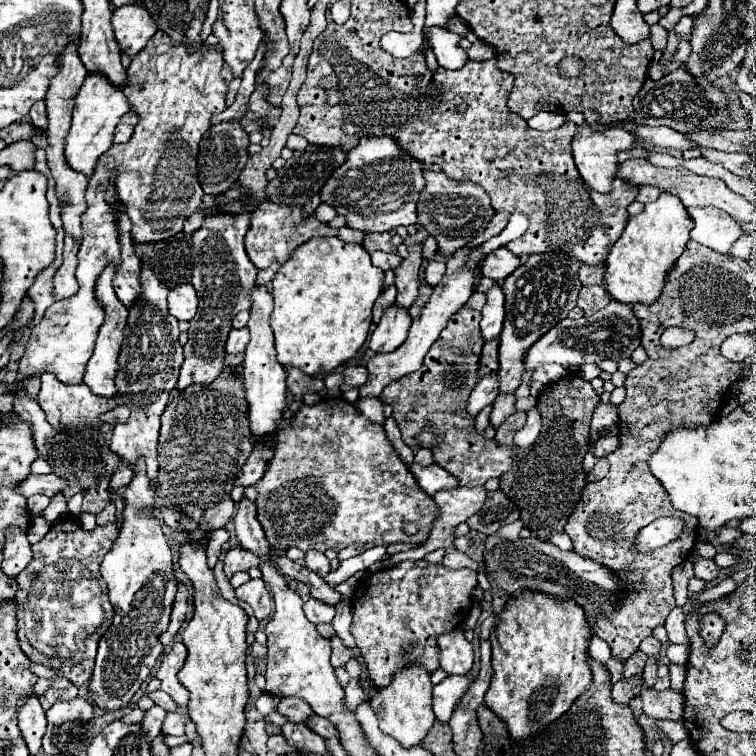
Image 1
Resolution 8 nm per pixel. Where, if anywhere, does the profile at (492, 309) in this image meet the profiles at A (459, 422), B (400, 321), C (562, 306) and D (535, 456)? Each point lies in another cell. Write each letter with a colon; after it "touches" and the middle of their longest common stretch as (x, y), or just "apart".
A: touches (480, 328)
B: apart
C: touches (504, 308)
D: apart

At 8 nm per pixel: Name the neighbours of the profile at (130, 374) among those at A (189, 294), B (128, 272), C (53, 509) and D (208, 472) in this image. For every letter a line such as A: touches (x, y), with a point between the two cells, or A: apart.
A: touches (168, 308)
B: touches (140, 285)
C: apart
D: touches (159, 435)

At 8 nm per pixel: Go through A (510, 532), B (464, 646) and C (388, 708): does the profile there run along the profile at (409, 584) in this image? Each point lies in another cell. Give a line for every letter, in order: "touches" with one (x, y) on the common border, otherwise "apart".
A: apart
B: touches (437, 643)
C: touches (403, 670)

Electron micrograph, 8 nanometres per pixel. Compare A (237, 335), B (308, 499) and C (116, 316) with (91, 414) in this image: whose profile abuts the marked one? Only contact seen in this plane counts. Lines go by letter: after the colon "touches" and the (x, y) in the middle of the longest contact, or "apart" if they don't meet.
A: apart
B: apart
C: touches (98, 394)

